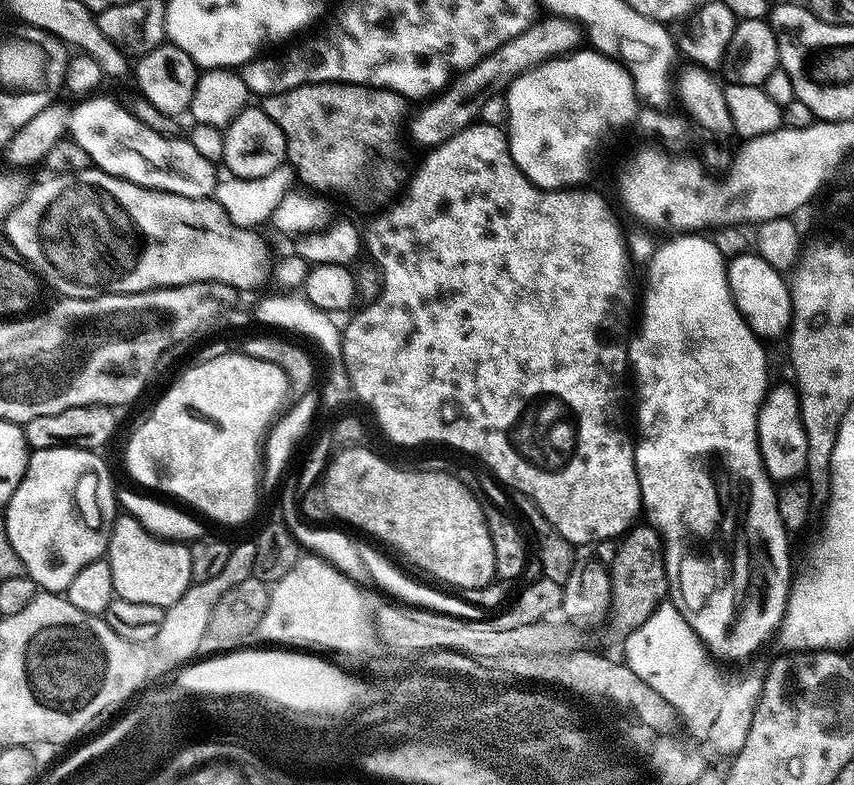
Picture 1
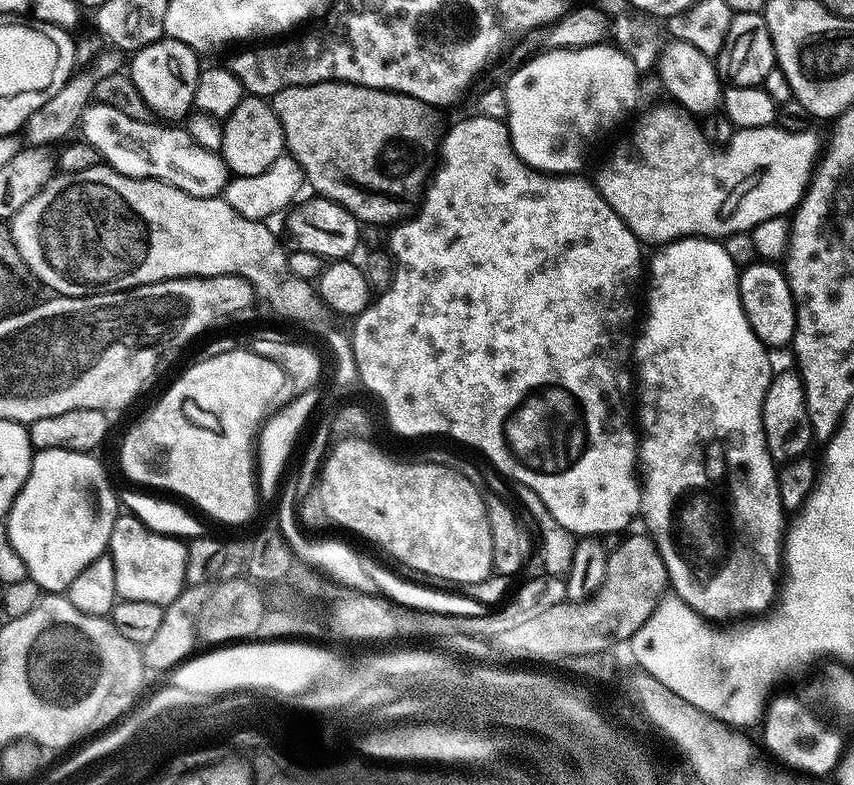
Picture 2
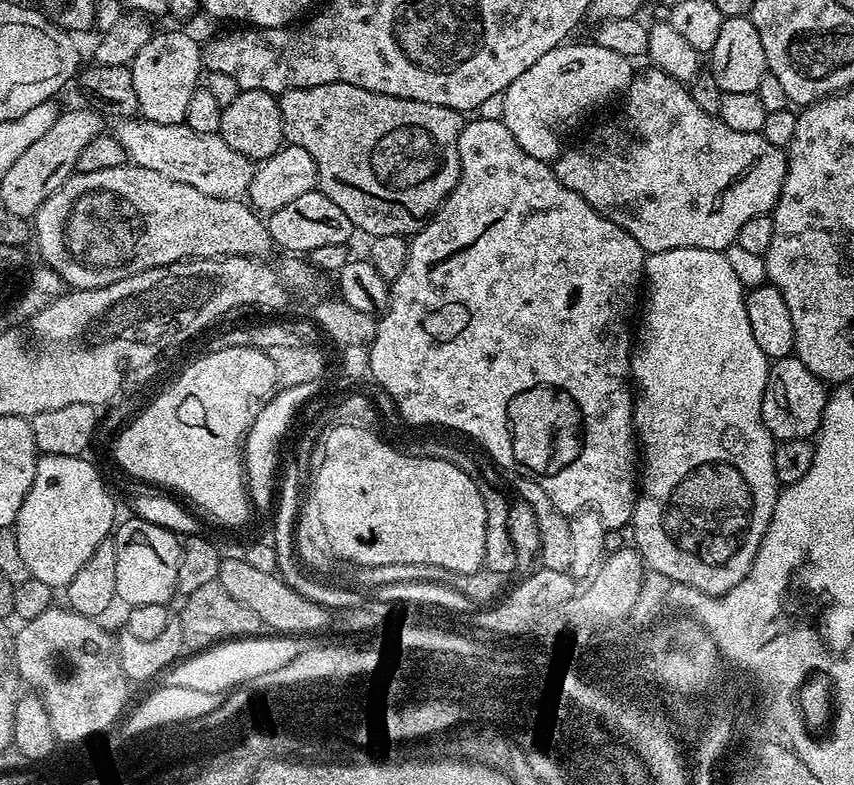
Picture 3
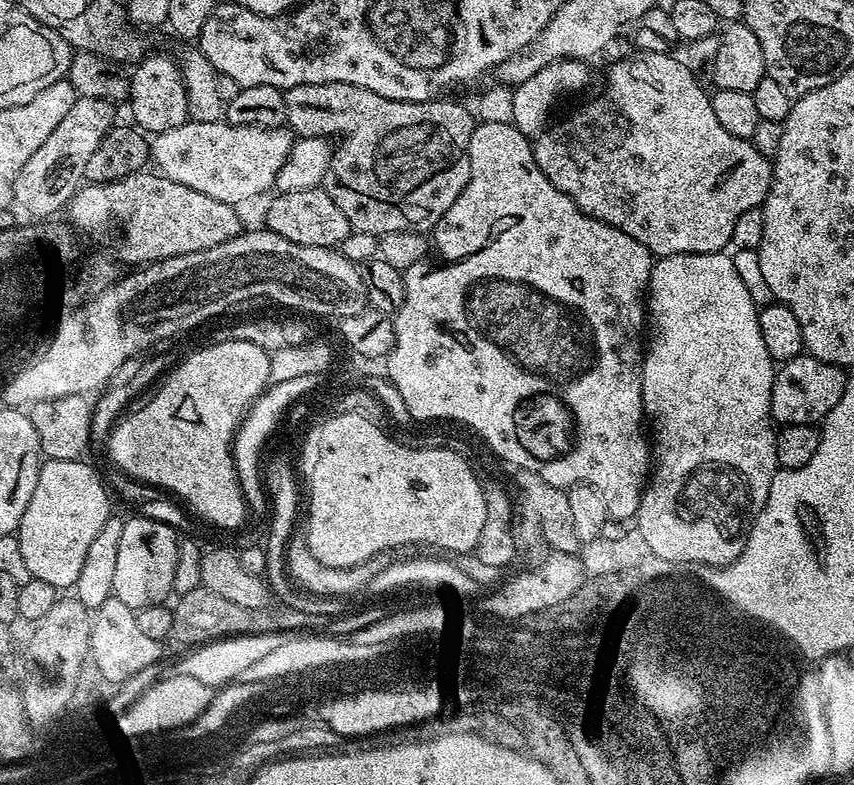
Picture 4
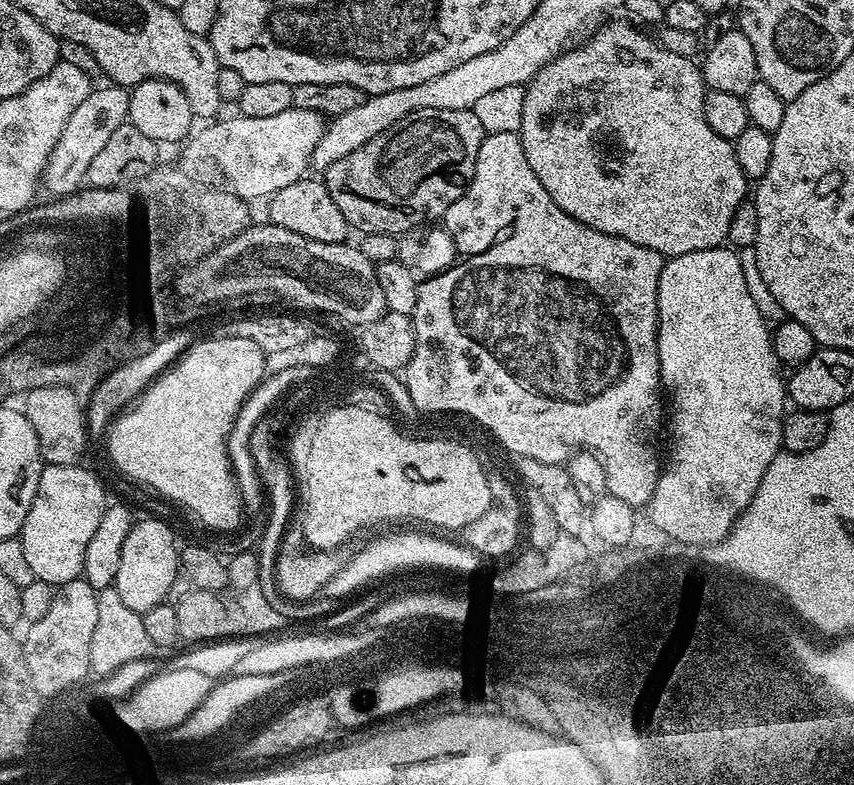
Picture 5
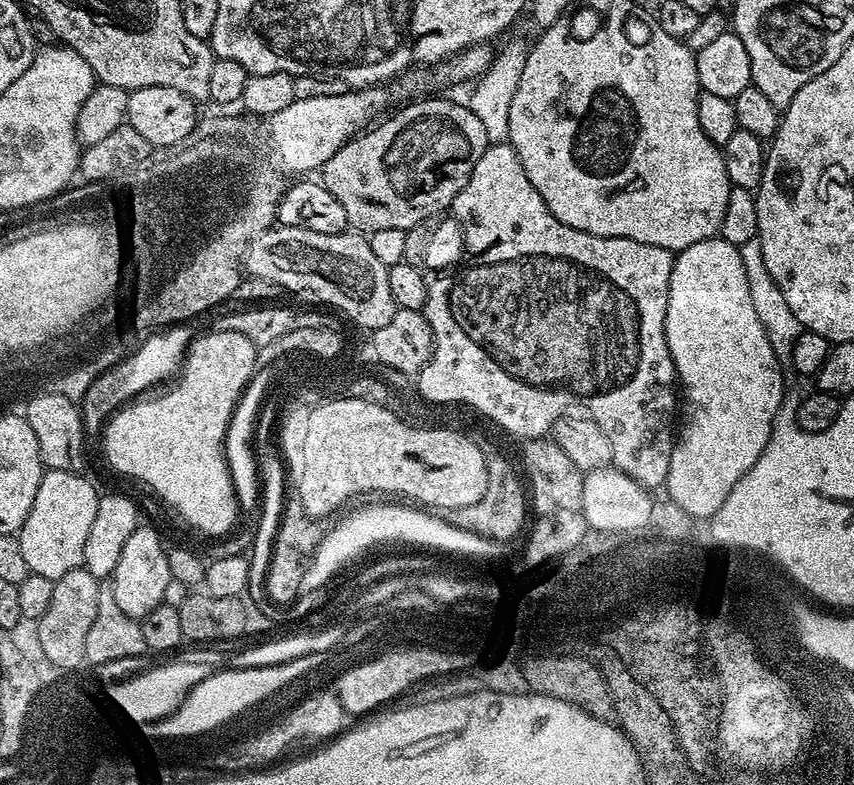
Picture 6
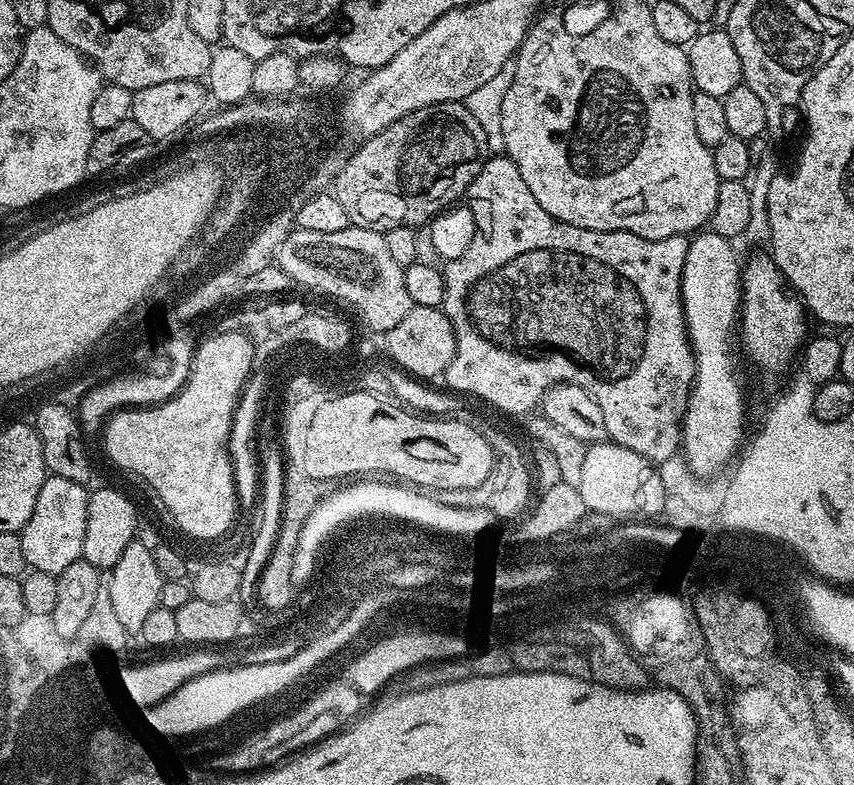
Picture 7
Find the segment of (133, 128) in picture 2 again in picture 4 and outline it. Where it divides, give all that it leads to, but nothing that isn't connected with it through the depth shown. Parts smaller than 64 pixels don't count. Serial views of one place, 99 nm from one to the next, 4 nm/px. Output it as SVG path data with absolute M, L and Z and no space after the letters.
M223 119L214 122L189 120L188 123L174 130L158 132L151 137L150 160L160 175L174 182L182 182L182 186L190 186L190 190L198 190L198 194L218 198L218 202L240 206L243 200L248 200L251 196L260 196L267 188L271 189L275 185L278 170L282 170L292 150L294 136L287 127L268 127L255 124L233 124Z

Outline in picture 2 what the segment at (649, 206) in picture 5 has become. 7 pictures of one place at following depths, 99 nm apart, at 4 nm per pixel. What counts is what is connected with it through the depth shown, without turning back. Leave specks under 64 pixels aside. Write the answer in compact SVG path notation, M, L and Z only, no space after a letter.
M667 103L650 109L594 175L602 198L606 198L614 214L626 222L637 240L645 245L663 246L674 240L727 238L739 232L751 233L758 222L787 217L800 203L822 146L815 131L790 132L779 126L737 128L726 144L717 146L708 140L695 115L675 103Z

